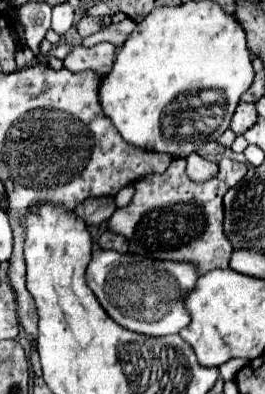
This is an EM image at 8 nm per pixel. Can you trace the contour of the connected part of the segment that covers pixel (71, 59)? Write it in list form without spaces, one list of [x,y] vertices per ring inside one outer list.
[[[98,43],[90,49],[86,47],[72,47],[70,53],[64,57],[64,67],[68,71],[94,71],[98,75],[106,75],[112,69],[116,49],[110,43]]]

